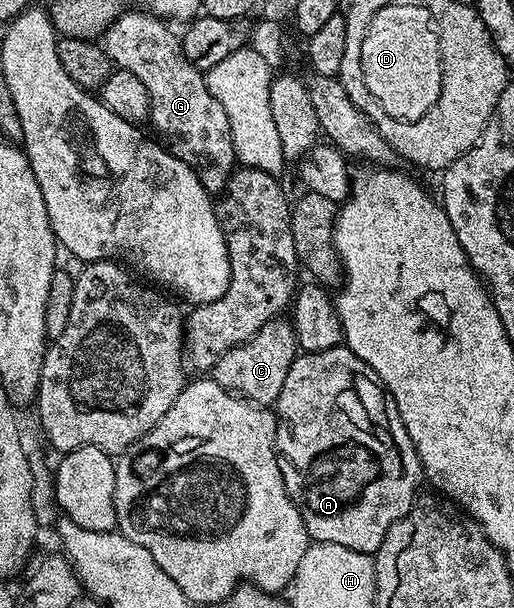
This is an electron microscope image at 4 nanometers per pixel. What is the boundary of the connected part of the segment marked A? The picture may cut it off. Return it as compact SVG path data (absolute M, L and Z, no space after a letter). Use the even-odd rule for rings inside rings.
M339 346L336 348L322 350L321 352L304 352L297 355L286 374L286 380L282 385L282 392L274 405L274 415L276 418L276 450L280 457L280 469L286 490L290 498L298 506L302 514L302 522L306 526L309 537L318 544L337 544L346 546L350 550L375 554L382 546L390 526L398 522L410 510L410 506L416 500L420 480L422 484L422 469L420 467L420 456L416 453L414 442L406 430L406 426L400 417L398 406L394 398L388 393L387 388L380 383L378 374L358 358L348 347Z

